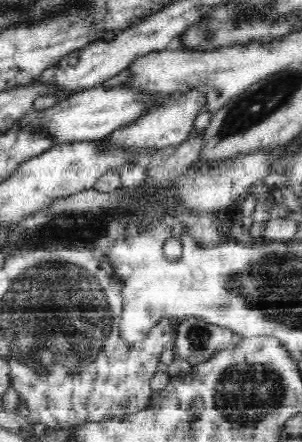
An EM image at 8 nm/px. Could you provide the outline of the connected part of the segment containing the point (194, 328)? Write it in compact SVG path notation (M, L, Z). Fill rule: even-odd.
M187 319L174 325L174 351L196 366L212 358L216 352L234 346L237 337L232 330L209 324L201 319Z

